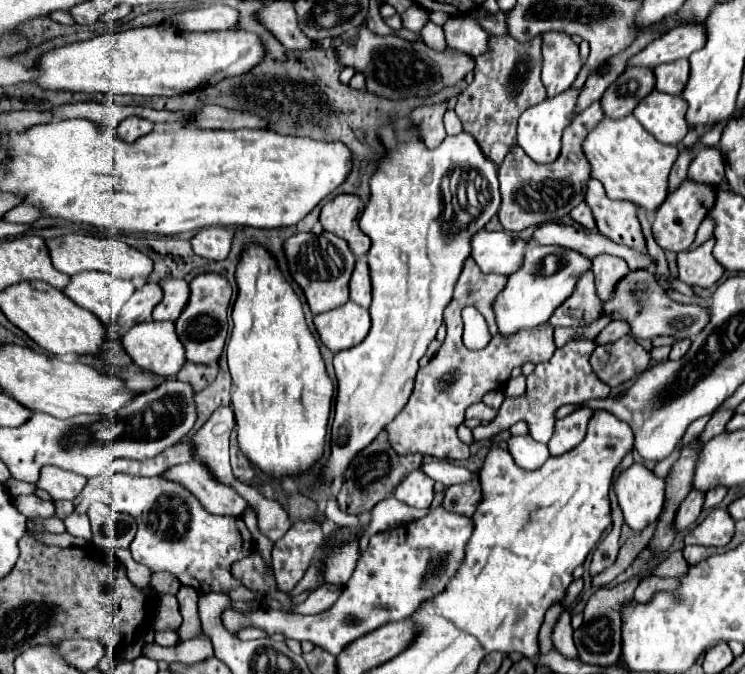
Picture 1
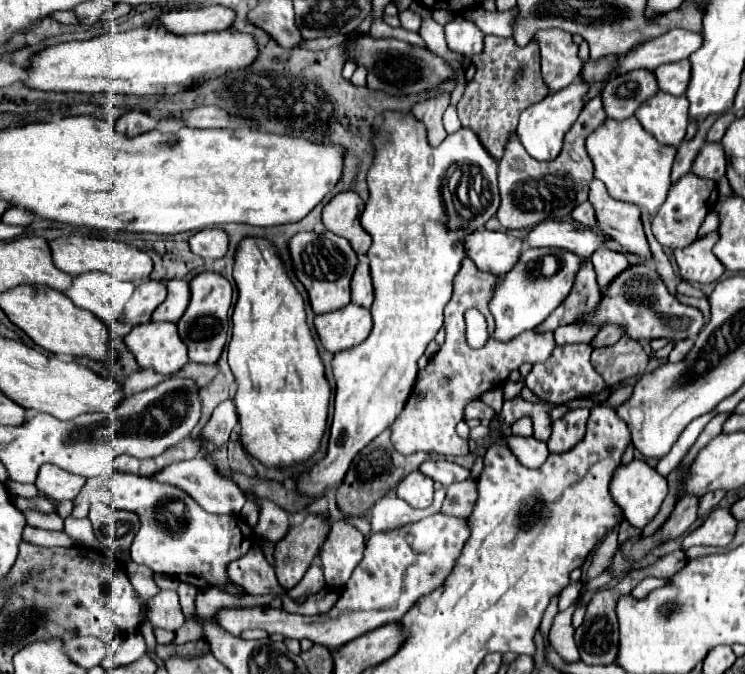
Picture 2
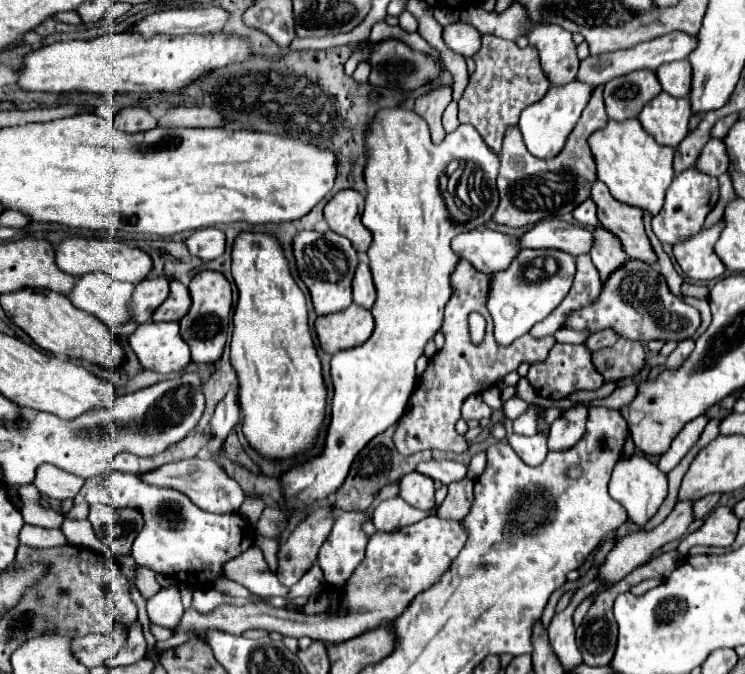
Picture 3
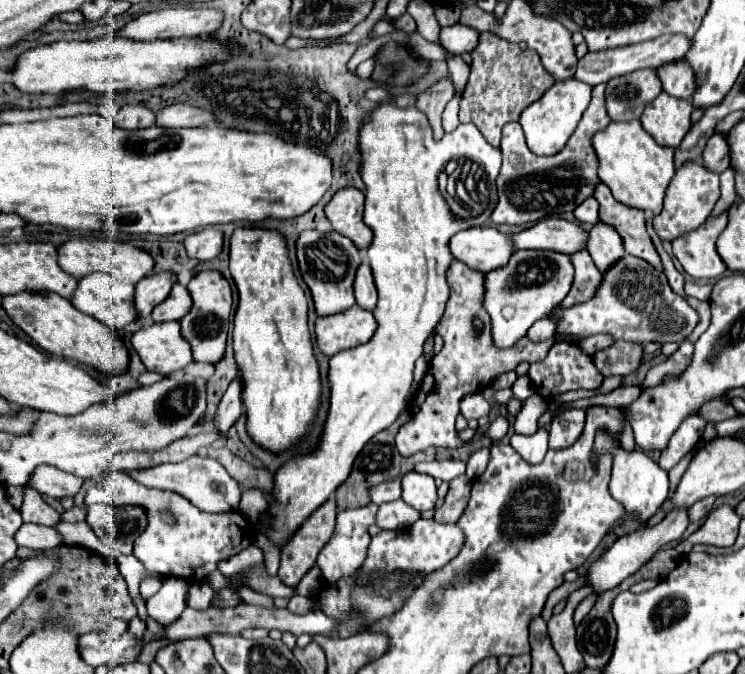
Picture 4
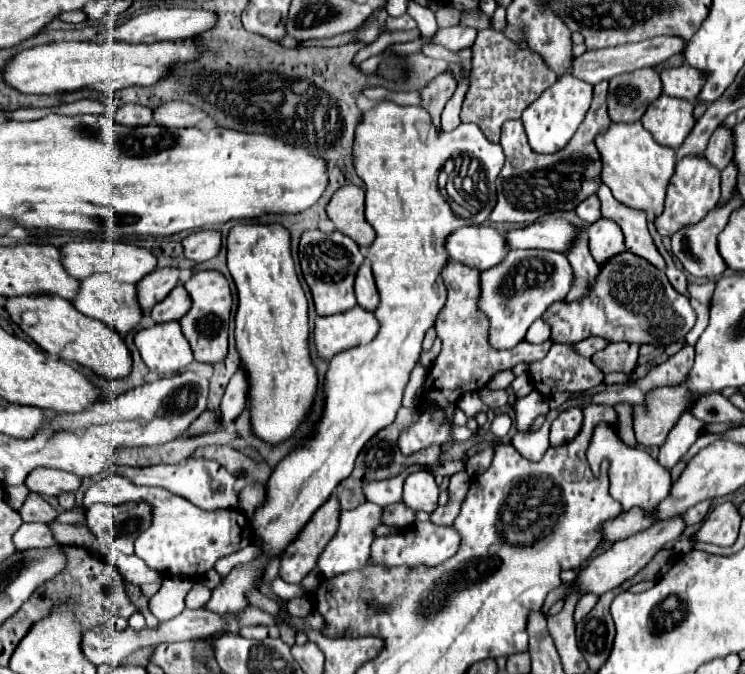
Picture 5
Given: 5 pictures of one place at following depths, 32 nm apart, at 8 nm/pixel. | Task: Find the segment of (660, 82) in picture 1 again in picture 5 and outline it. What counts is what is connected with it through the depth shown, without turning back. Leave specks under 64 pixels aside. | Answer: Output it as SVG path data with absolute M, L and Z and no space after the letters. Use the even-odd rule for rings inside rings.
M684 62L678 68L664 68L660 72L660 78L664 94L696 102L696 92L700 92L700 72L696 72L696 68Z

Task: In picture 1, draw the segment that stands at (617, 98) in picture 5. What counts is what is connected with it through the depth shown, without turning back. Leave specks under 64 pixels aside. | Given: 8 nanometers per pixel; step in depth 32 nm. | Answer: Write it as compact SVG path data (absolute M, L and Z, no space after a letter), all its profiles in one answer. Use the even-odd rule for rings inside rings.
M644 66L626 68L604 92L600 106L608 118L626 118L636 104L654 90L654 70Z

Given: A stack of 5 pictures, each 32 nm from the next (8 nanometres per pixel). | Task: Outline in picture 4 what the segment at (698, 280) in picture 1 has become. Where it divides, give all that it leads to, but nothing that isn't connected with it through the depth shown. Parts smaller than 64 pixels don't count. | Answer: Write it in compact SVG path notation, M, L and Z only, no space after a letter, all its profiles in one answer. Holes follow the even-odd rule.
M726 212L718 218L706 220L696 232L690 236L680 236L680 240L672 242L674 256L682 264L684 272L692 278L718 278L724 274L726 266L716 252L716 240L720 232L726 228Z

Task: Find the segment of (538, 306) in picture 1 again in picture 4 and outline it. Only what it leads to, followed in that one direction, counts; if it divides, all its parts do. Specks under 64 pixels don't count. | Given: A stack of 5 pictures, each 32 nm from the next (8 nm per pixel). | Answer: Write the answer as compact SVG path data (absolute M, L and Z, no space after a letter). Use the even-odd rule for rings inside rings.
M518 250L514 252L512 260L508 262L506 268L500 268L496 272L488 272L488 292L484 294L484 308L488 310L490 318L492 318L492 336L494 336L494 344L498 348L510 348L516 344L516 340L520 340L522 336L526 336L528 328L536 322L546 318L568 294L570 286L572 286L572 278L574 278L574 266L568 254L562 252L552 252L552 250ZM528 260L554 260L556 264L556 272L552 274L552 278L548 278L544 284L540 286L518 286L516 282L516 274L518 274L518 264L520 262L528 262Z

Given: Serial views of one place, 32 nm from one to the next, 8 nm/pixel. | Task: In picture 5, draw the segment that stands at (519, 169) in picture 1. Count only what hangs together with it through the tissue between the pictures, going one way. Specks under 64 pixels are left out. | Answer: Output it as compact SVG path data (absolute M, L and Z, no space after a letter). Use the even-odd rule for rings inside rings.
M600 82L594 86L594 98L590 110L586 112L584 122L578 126L572 140L558 150L556 154L536 154L528 148L528 140L524 136L524 126L520 120L510 120L502 128L500 146L504 150L504 166L496 180L498 202L490 214L492 222L510 222L510 224L532 224L540 216L560 210L574 210L584 198L596 194L596 188L602 184L600 180L600 154L596 152L594 138L600 132L606 132L610 126L610 118L606 114L606 88L608 82Z

